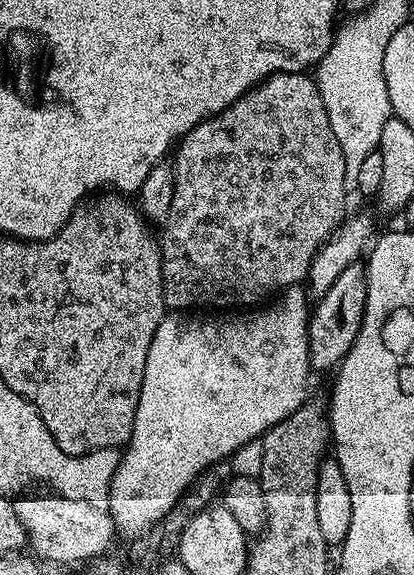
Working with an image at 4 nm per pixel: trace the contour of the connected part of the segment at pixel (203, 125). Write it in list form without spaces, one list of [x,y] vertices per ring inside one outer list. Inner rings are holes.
[[[306,72],[271,73],[265,80],[261,80],[227,105],[222,112],[217,112],[195,125],[191,132],[181,137],[177,148],[178,157],[173,157],[172,160],[174,165],[172,206],[168,218],[164,221],[163,228],[166,229],[163,230],[162,236],[160,235],[162,297],[166,300],[167,309],[226,310],[222,308],[254,306],[279,290],[301,285],[309,277],[312,258],[335,228],[342,223],[348,212],[346,209],[348,191],[344,186],[344,154],[340,150],[340,142],[336,142],[336,134],[332,134],[332,126],[328,122],[328,110],[324,110],[324,98],[320,98],[315,77]]]

